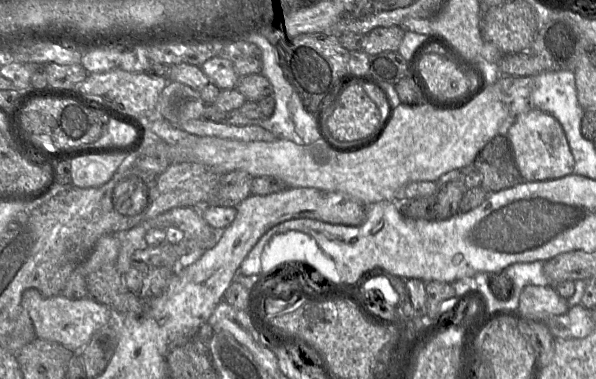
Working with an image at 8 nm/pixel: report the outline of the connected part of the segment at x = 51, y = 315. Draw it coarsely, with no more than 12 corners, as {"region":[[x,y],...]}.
{"region":[[27,289],[22,305],[36,337],[74,353],[110,323],[91,297],[45,297]]}

